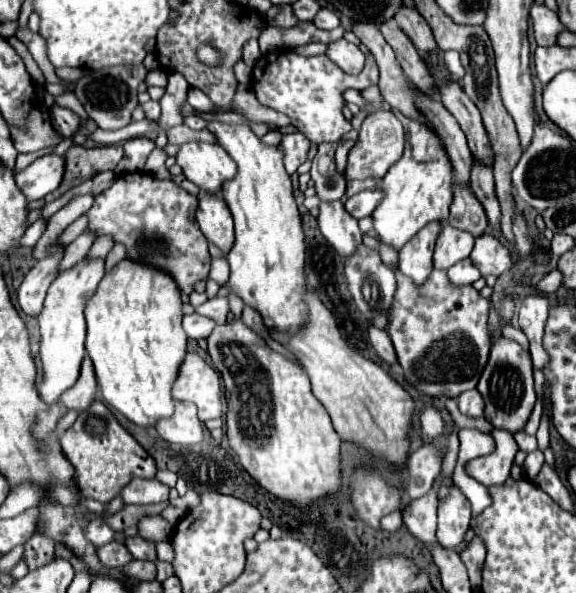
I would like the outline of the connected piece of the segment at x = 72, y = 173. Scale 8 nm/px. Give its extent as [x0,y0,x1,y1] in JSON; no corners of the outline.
[45,146,123,202]

